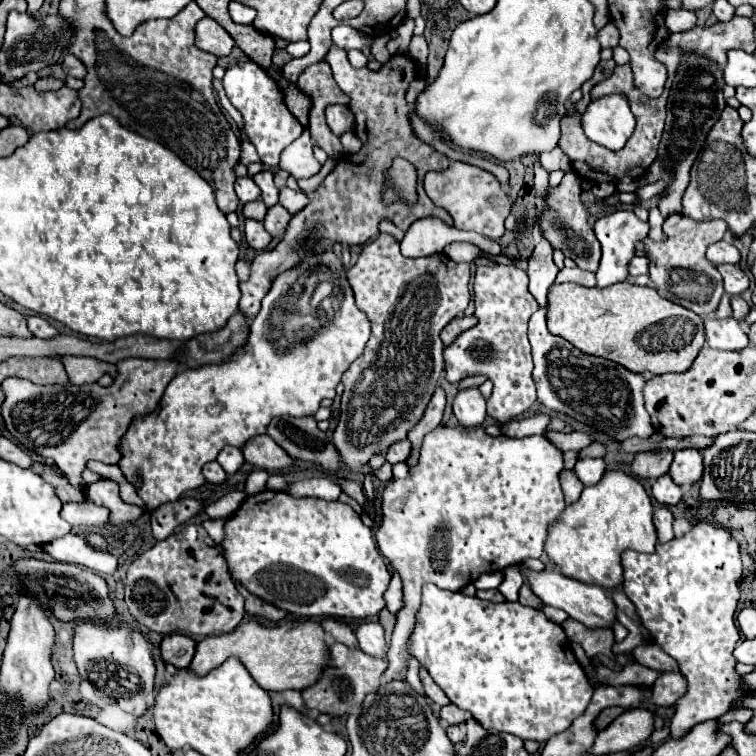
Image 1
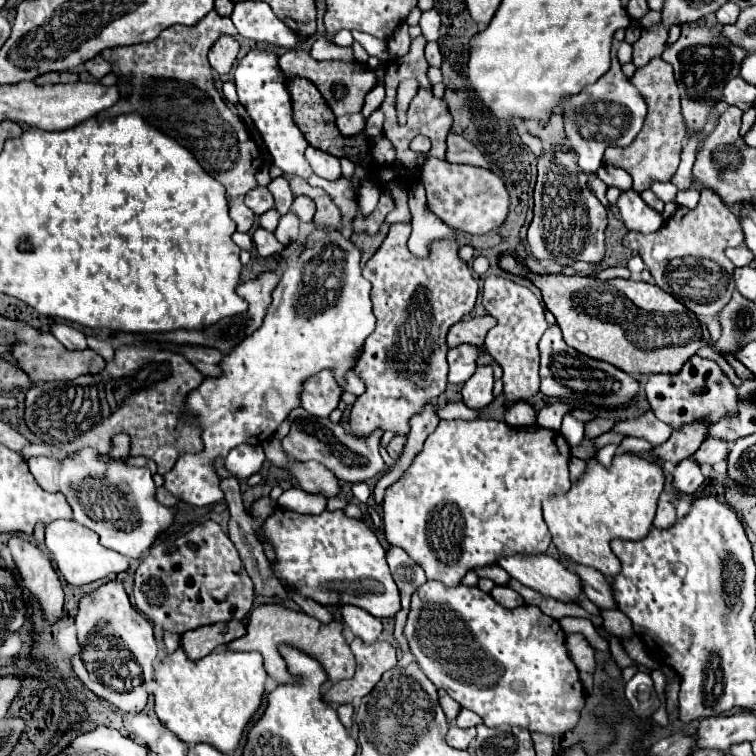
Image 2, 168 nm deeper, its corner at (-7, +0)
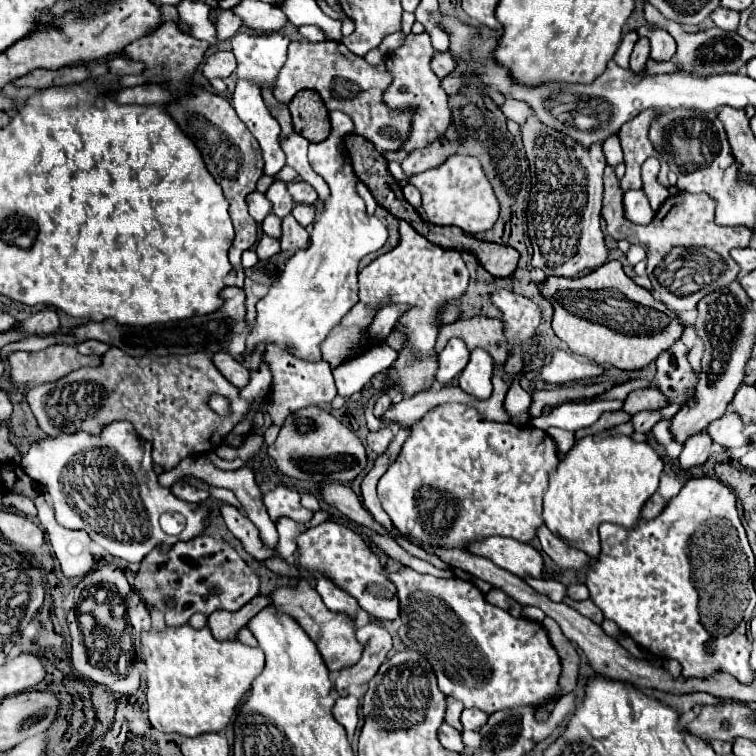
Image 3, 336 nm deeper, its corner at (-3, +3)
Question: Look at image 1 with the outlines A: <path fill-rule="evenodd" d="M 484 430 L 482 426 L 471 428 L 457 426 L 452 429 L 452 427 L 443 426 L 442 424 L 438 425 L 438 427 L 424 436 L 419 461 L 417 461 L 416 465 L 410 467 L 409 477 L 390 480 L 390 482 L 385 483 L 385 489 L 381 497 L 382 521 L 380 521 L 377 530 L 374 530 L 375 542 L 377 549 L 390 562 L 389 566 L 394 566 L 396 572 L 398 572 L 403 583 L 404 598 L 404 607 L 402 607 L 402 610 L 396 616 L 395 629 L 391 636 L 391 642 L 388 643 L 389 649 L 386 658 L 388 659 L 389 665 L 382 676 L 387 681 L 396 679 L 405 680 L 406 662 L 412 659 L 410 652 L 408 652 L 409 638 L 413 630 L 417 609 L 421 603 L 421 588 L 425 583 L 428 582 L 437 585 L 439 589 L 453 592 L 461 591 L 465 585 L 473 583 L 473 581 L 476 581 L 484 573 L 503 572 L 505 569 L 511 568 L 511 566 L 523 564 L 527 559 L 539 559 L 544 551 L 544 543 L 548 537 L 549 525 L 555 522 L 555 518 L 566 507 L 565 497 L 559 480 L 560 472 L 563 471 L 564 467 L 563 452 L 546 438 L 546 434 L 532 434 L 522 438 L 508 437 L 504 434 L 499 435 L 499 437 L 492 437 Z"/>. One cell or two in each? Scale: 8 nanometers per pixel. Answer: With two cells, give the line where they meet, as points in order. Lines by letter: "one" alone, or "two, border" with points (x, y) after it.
A: one

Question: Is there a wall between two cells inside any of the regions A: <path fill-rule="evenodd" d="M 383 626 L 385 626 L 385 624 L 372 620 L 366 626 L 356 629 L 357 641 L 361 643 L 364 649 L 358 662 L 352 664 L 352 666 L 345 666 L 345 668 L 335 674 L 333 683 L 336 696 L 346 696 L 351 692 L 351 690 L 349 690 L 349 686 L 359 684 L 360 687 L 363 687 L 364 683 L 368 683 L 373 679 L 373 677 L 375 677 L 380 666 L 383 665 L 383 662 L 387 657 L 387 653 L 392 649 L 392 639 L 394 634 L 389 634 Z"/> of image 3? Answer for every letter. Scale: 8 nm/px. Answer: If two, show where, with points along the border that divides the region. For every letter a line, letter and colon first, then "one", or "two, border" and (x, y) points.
A: one

